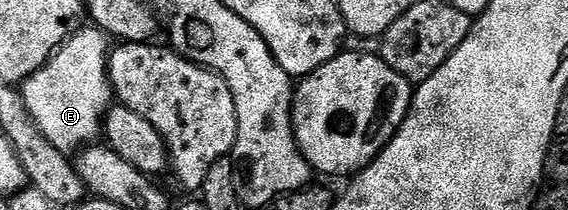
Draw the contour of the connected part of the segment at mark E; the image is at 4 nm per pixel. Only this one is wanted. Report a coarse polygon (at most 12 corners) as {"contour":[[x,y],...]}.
{"contour":[[81,26],[22,84],[57,151],[99,136],[110,36]]}

